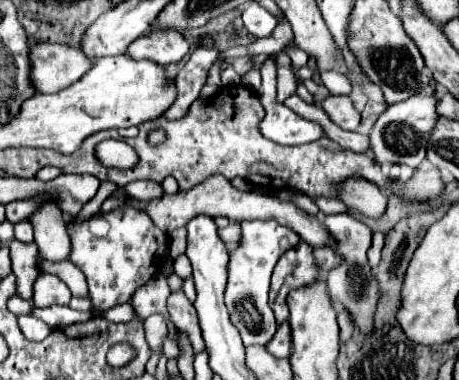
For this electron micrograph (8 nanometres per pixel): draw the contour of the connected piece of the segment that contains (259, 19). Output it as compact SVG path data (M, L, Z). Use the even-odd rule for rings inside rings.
M257 1L245 7L241 21L245 29L255 37L269 37L269 33L273 33L273 29L277 27L277 19L267 9L263 9Z

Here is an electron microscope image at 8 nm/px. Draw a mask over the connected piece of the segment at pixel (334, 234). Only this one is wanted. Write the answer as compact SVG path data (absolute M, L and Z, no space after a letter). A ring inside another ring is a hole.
M337 213L337 215L327 215L323 219L323 227L327 227L331 235L331 249L341 257L341 263L329 271L329 293L331 297L351 315L353 325L363 333L371 335L373 327L373 315L375 307L379 303L379 283L375 283L375 275L371 273L371 265L367 261L367 249L371 247L371 235L373 231L359 221L357 217L349 213Z

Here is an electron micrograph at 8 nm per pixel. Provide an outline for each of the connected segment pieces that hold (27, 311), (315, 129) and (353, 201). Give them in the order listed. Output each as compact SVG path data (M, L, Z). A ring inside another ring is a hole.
M13 295L13 299L7 301L7 305L9 305L7 309L11 313L15 313L15 315L31 315L31 309L33 309L33 303L31 301L23 301L23 299L15 297L15 295Z
M267 59L259 73L261 89L257 91L257 95L265 107L265 119L259 125L263 137L279 145L303 145L323 137L323 129L317 123L295 115L291 109L275 101L275 61Z
M347 179L337 183L337 199L351 211L363 213L367 217L381 217L387 207L387 199L381 187L367 179Z

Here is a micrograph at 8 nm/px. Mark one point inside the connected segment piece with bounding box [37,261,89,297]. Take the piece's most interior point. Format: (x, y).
(70, 275)

